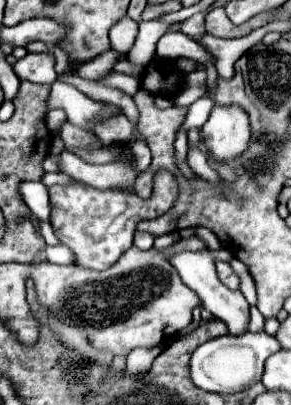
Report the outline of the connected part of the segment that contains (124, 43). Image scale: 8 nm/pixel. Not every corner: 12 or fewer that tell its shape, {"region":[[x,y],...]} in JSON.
{"region":[[123,16],[109,32],[111,48],[127,54],[135,42],[138,23]]}

